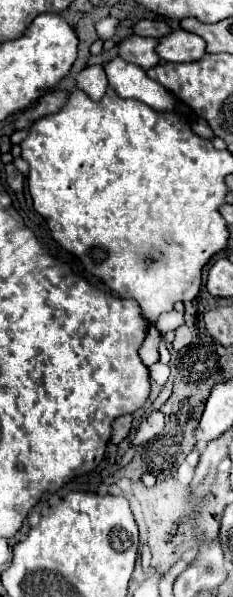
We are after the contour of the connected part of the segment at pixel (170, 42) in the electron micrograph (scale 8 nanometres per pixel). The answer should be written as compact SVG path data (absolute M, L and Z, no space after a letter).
M176 28L158 40L156 52L166 62L192 62L206 54L206 42L192 32Z

